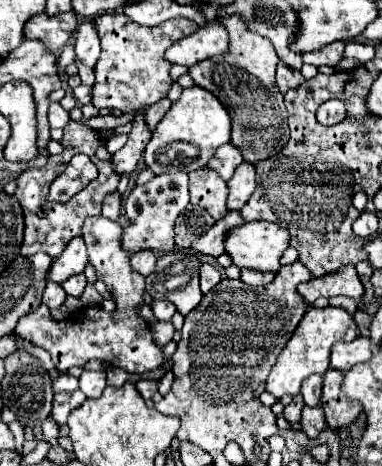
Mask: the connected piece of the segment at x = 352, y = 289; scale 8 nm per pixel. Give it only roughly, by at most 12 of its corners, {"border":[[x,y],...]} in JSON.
{"border":[[356,267],[300,283],[298,293],[312,305],[334,295],[358,301],[364,285]]}

